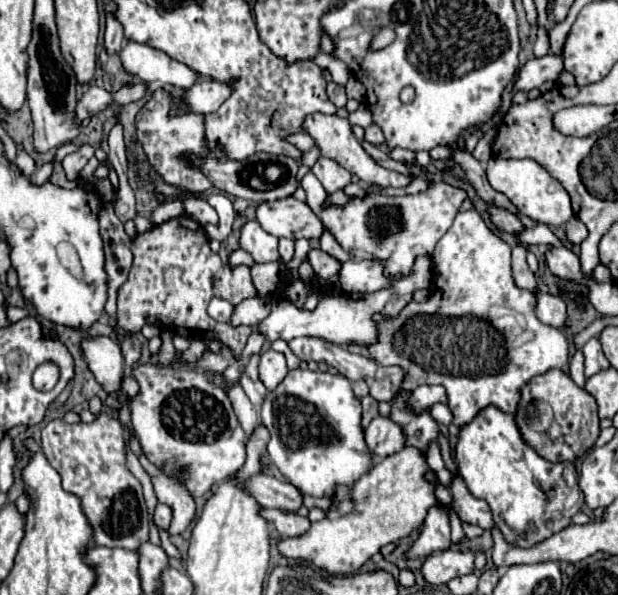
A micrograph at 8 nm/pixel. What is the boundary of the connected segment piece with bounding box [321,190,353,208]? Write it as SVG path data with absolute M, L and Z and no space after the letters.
M337 190L337 192L333 192L333 194L327 196L327 200L323 202L321 208L329 208L329 206L339 206L339 208L343 208L349 200L353 200L353 196L347 196L343 190Z

